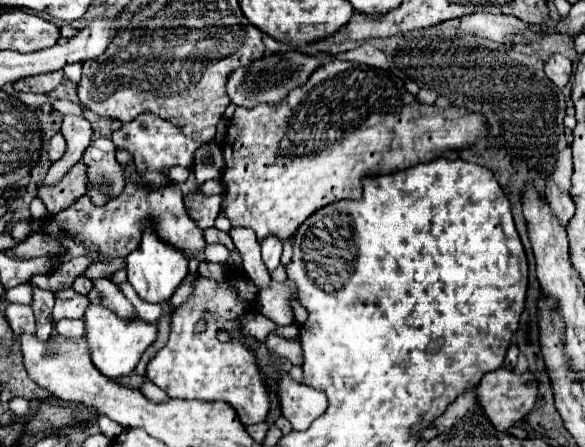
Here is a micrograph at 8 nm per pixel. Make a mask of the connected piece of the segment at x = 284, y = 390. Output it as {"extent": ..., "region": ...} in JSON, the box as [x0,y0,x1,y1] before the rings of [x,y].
{"extent":[277,374,329,430],"region":[[[281,374],[277,392],[279,392],[283,416],[291,422],[295,430],[307,430],[311,422],[319,418],[329,406],[327,396],[323,392],[293,382],[289,374]]]}

